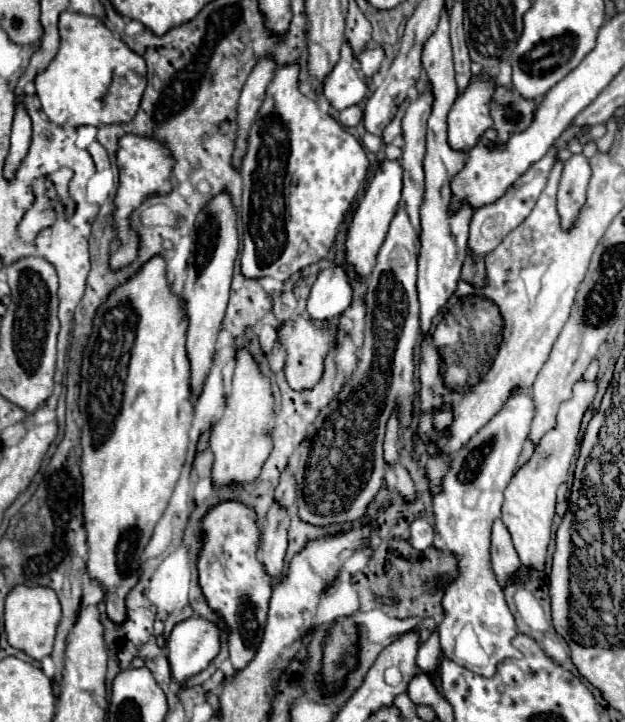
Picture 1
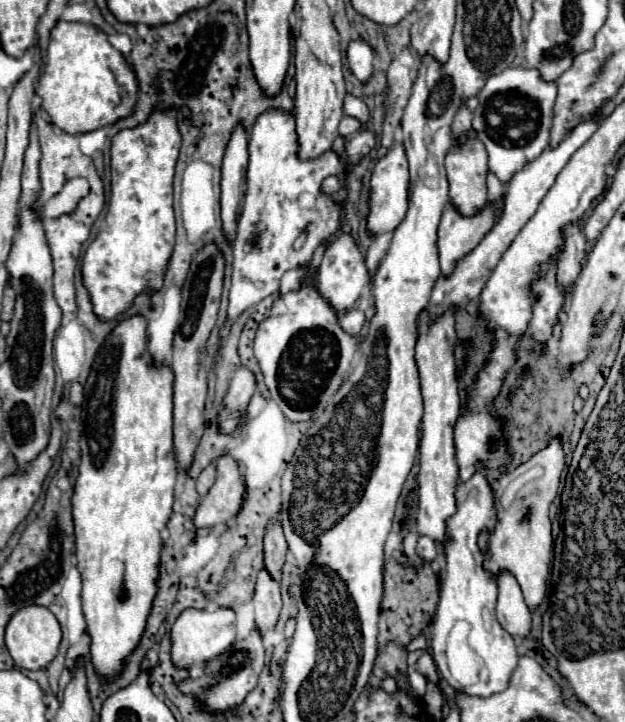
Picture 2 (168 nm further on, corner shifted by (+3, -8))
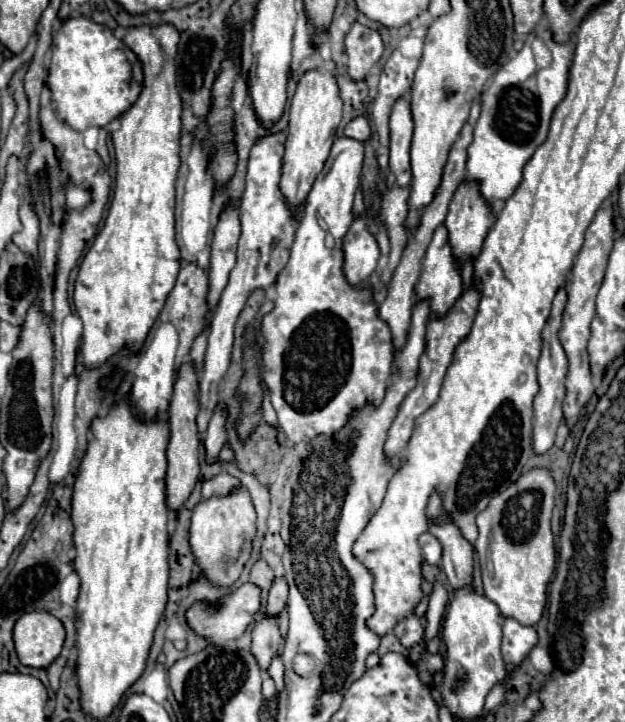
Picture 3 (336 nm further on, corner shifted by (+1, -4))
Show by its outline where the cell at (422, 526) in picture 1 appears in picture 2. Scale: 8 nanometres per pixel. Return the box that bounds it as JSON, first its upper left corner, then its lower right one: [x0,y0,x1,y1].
[416,535,436,561]

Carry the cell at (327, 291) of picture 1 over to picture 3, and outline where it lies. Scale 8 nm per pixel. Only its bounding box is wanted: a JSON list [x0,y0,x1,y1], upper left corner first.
[344,217,380,285]

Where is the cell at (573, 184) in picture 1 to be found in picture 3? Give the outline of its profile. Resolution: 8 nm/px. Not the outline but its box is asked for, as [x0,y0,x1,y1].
[532,289,568,455]

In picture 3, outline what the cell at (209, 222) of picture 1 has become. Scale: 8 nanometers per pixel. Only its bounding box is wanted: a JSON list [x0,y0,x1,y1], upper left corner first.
[166,363,200,513]

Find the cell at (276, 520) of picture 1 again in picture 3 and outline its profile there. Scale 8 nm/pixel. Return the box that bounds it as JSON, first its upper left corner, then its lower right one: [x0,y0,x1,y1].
[252,617,282,671]

